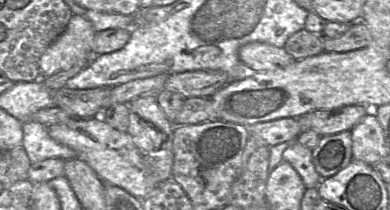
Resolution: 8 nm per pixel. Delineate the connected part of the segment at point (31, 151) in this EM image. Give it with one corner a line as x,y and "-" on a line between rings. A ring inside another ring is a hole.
33,119
22,122
23,139
22,146
32,163
49,158
61,158
69,160
77,156
77,153
52,139
48,133
48,125
39,123

